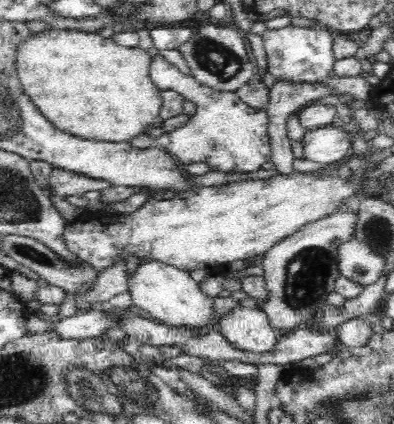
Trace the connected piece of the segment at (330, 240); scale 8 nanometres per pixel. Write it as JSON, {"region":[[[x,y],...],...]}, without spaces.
{"region":[[[340,210],[328,218],[316,220],[312,224],[306,224],[299,232],[284,238],[281,242],[270,248],[262,255],[260,265],[263,268],[262,277],[265,282],[267,293],[263,299],[246,298],[239,302],[239,306],[250,310],[261,310],[269,318],[272,328],[291,329],[296,328],[304,321],[307,321],[319,304],[324,303],[326,296],[334,292],[335,280],[339,277],[337,263],[337,251],[340,244],[354,239],[355,222],[357,213]]]}

